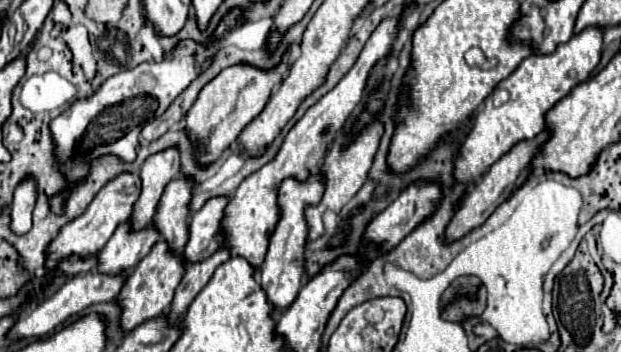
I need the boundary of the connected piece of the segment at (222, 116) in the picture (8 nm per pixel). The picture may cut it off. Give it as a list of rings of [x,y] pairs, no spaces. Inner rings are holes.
[[[287,48],[283,52],[281,60],[269,70],[259,70],[249,62],[239,62],[239,64],[233,64],[233,66],[221,70],[209,84],[205,84],[205,88],[201,90],[193,108],[185,116],[185,126],[191,132],[191,138],[201,152],[199,160],[203,164],[217,160],[219,154],[237,140],[237,136],[243,132],[243,128],[265,108],[273,88],[277,88],[281,84],[281,80],[287,76],[289,50],[291,48]]]

